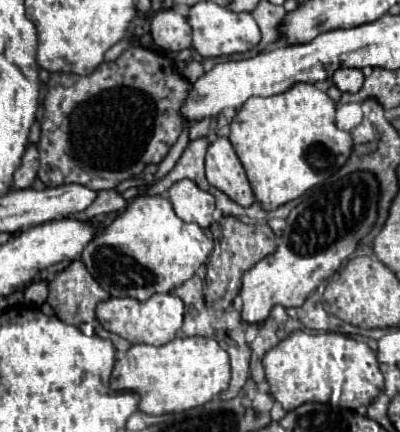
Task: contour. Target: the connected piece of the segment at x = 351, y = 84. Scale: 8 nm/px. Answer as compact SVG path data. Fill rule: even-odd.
M340 68L334 72L334 84L342 92L358 92L364 84L364 74L360 68Z

